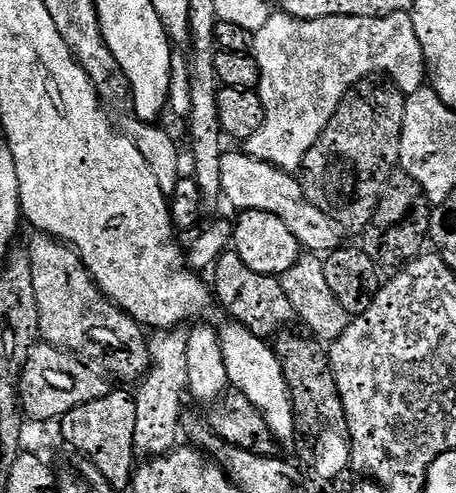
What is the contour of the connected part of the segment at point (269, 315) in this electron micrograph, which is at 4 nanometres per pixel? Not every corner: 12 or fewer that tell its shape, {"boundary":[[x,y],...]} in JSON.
{"boundary":[[238,252],[212,268],[215,299],[235,323],[271,339],[297,321],[277,277]]}

